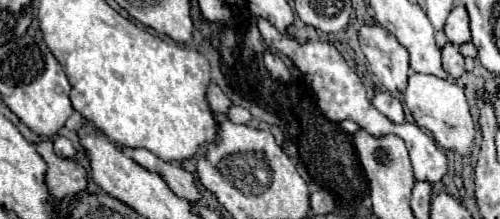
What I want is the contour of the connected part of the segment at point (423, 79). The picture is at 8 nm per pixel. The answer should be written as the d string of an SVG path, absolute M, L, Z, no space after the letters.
M412 72L408 78L408 88L404 90L404 102L410 108L416 124L424 130L428 128L440 146L456 150L462 156L470 154L472 140L474 140L474 122L470 116L464 90L456 82L442 80L438 76Z

